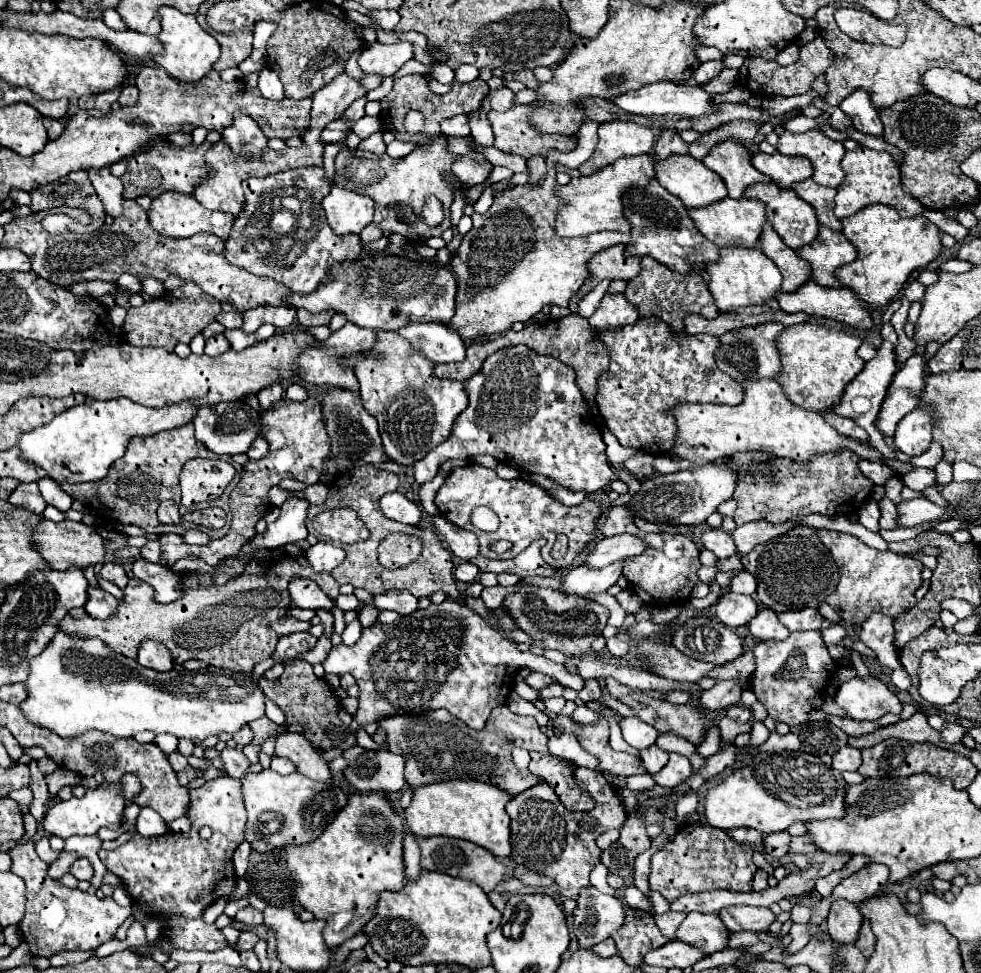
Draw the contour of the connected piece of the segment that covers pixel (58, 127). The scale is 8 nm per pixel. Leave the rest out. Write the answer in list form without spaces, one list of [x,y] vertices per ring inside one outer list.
[[[43,117],[43,125],[49,133],[49,139],[57,139],[63,133],[63,127],[65,127],[59,119],[49,119],[49,117]]]

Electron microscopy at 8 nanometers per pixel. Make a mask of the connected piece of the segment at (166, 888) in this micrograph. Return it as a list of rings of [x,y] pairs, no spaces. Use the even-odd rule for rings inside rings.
[[[227,775],[207,781],[199,789],[190,791],[189,795],[187,817],[191,821],[191,829],[187,833],[169,831],[153,839],[133,835],[115,851],[101,849],[99,857],[103,865],[123,881],[133,903],[139,905],[141,911],[163,921],[161,935],[173,949],[217,951],[227,947],[227,939],[217,925],[203,921],[203,911],[223,899],[221,895],[233,895],[237,883],[233,851],[243,841],[247,811],[241,801],[241,781]],[[205,826],[212,831],[209,839],[199,837],[199,829]]]

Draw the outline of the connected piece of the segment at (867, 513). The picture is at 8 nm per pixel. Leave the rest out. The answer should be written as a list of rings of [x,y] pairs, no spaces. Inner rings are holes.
[[[867,499],[861,509],[859,509],[859,523],[863,527],[867,527],[869,531],[878,533],[880,530],[878,520],[880,517],[880,510],[875,499]]]

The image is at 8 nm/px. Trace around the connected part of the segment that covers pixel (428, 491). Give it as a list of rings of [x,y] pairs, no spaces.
[[[440,469],[440,471],[438,472],[438,474],[434,479],[420,486],[419,499],[422,506],[424,507],[424,510],[430,516],[440,514],[439,509],[436,506],[434,500],[436,497],[437,491],[439,490],[441,485],[443,485],[443,483],[445,482],[447,475],[448,474],[445,471]]]

